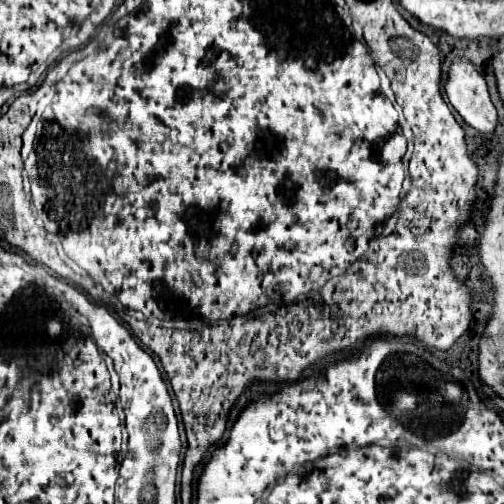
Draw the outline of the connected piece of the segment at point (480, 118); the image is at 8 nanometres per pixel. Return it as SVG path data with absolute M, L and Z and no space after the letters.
M453 58L445 92L461 118L481 134L491 134L497 126L497 110L489 98L485 78L467 58Z

